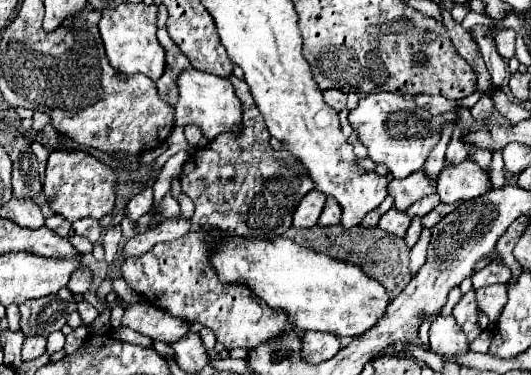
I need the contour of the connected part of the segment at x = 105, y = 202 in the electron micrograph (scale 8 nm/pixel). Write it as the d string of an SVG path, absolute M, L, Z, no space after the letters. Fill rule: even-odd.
M53 151L47 161L43 195L51 211L65 217L67 221L83 217L101 219L111 213L115 203L115 173L111 167L105 167L83 151Z

